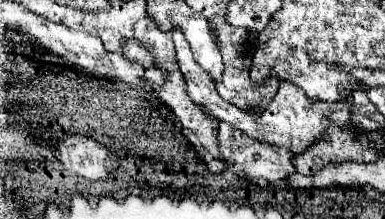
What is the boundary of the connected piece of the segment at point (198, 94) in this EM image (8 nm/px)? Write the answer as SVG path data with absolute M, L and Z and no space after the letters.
M174 31L172 35L174 35L176 53L178 53L178 65L180 65L180 71L184 73L184 79L188 85L188 95L192 97L192 101L206 107L206 111L210 111L212 117L218 117L220 121L226 121L226 123L238 127L246 135L272 143L272 145L278 145L278 147L286 147L294 153L304 153L316 141L316 137L324 135L330 129L332 121L342 127L356 127L350 123L350 113L348 113L346 103L324 103L324 101L316 101L316 99L306 99L306 93L302 89L294 87L292 83L282 83L278 87L274 99L266 105L266 111L262 111L262 115L258 115L258 117L250 115L250 111L242 111L242 109L222 101L210 75L206 75L206 71L202 71L200 65L194 61L184 35L180 31Z

